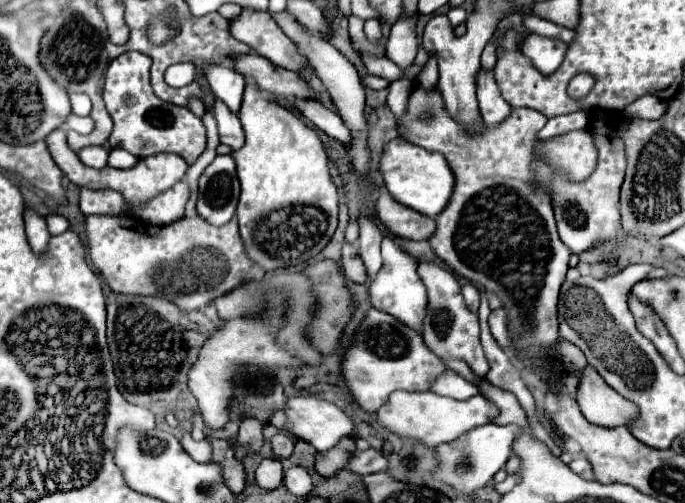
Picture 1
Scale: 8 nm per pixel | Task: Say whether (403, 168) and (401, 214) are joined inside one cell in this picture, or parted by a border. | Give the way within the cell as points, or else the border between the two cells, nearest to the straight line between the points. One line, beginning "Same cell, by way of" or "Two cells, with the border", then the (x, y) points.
Two cells, with the border (383, 189), (387, 190), (398, 203), (407, 205), (409, 208), (423, 213), (425, 216), (435, 218)

